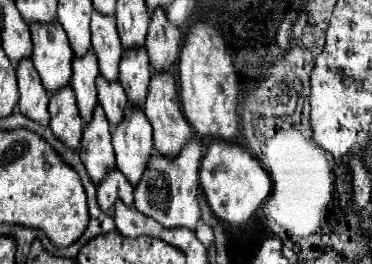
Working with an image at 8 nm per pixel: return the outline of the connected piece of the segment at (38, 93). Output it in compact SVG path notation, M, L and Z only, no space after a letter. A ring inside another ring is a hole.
M24 59L16 67L18 75L18 89L20 89L20 101L18 101L18 111L40 125L50 123L50 113L48 113L48 93L44 91L36 69L32 67L30 59Z

